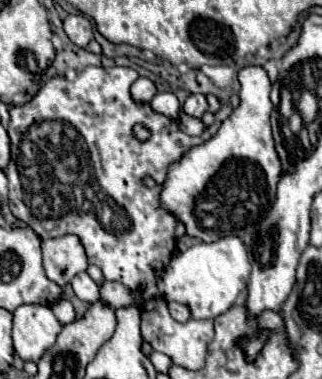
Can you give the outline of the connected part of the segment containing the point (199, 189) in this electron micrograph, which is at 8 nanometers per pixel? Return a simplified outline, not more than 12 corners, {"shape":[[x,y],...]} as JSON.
{"shape":[[271,82],[171,164],[163,208],[203,242],[253,232],[283,172]]}

